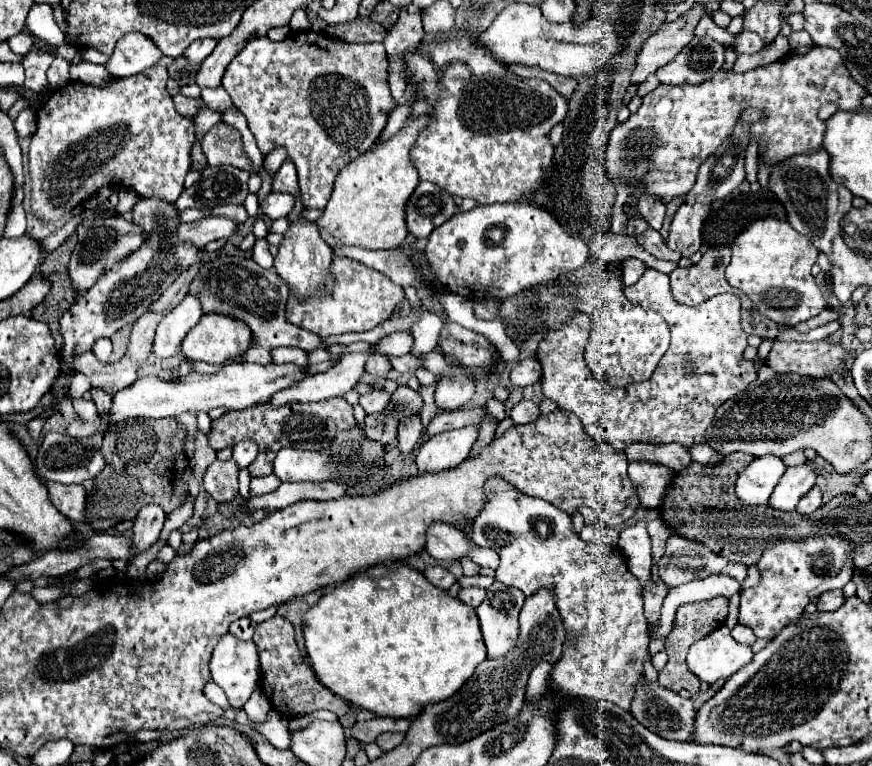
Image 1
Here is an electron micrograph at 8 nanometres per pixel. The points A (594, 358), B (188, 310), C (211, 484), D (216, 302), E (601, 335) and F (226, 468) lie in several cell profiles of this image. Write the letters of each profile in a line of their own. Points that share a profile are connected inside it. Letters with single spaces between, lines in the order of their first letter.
A E
B
C F
D

